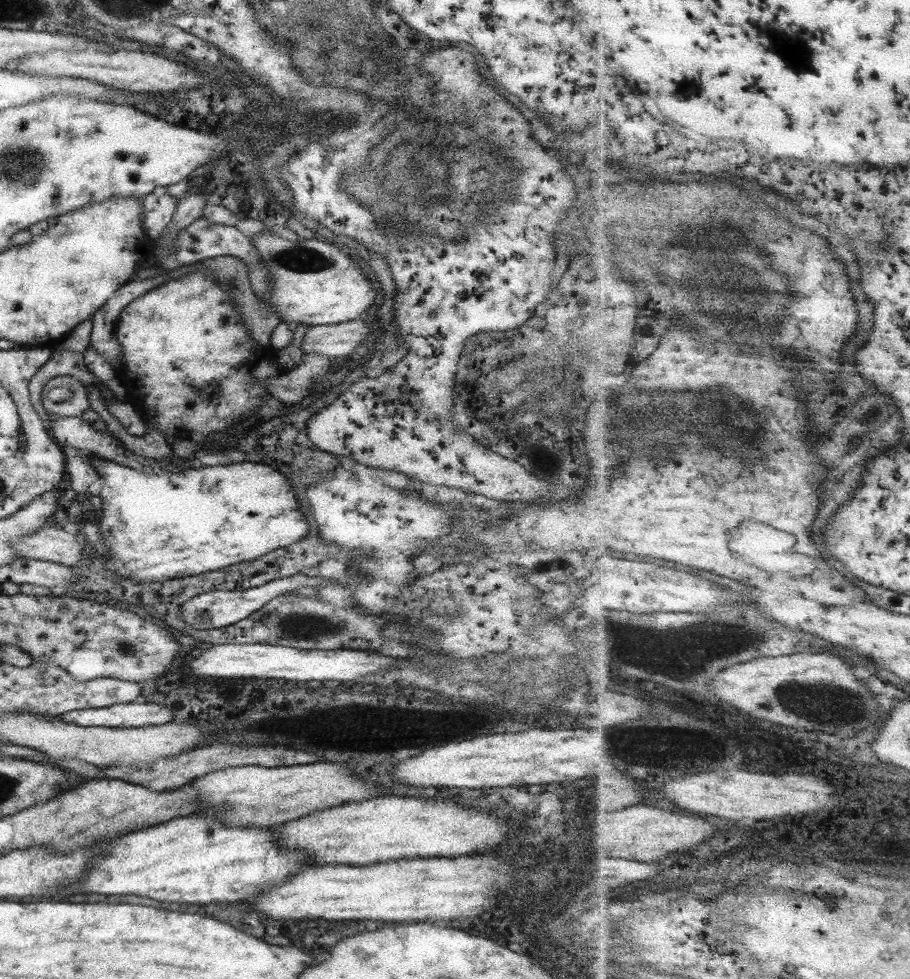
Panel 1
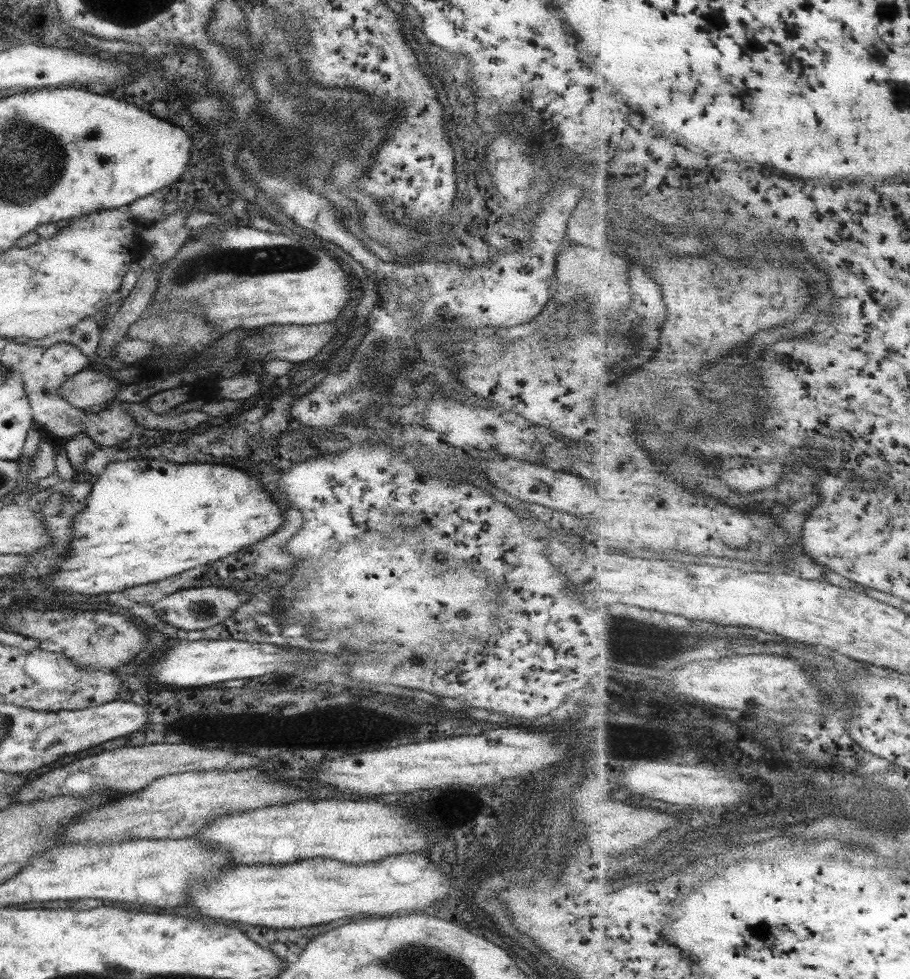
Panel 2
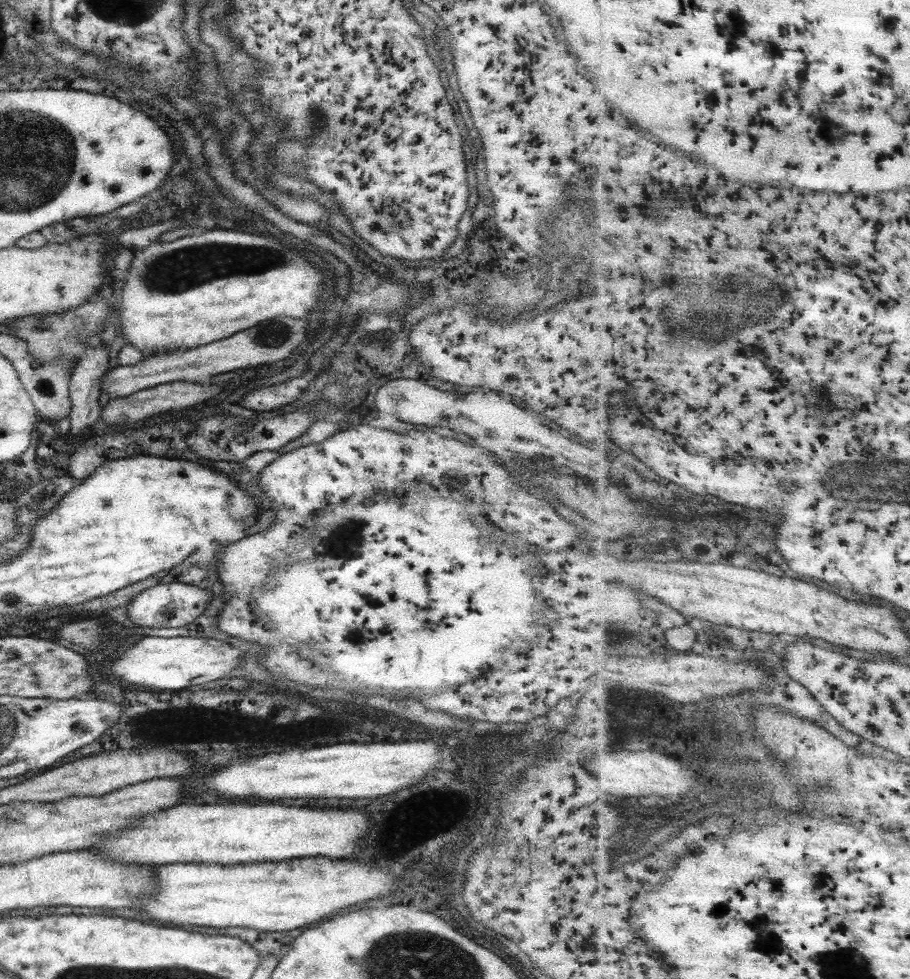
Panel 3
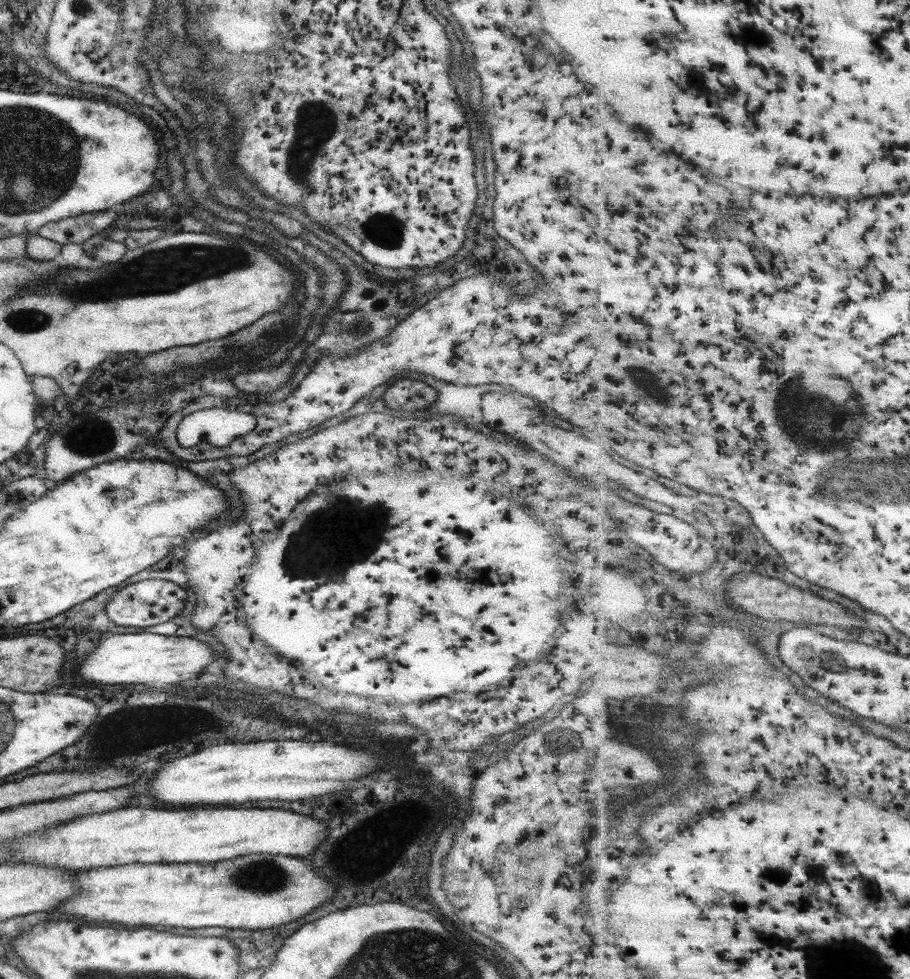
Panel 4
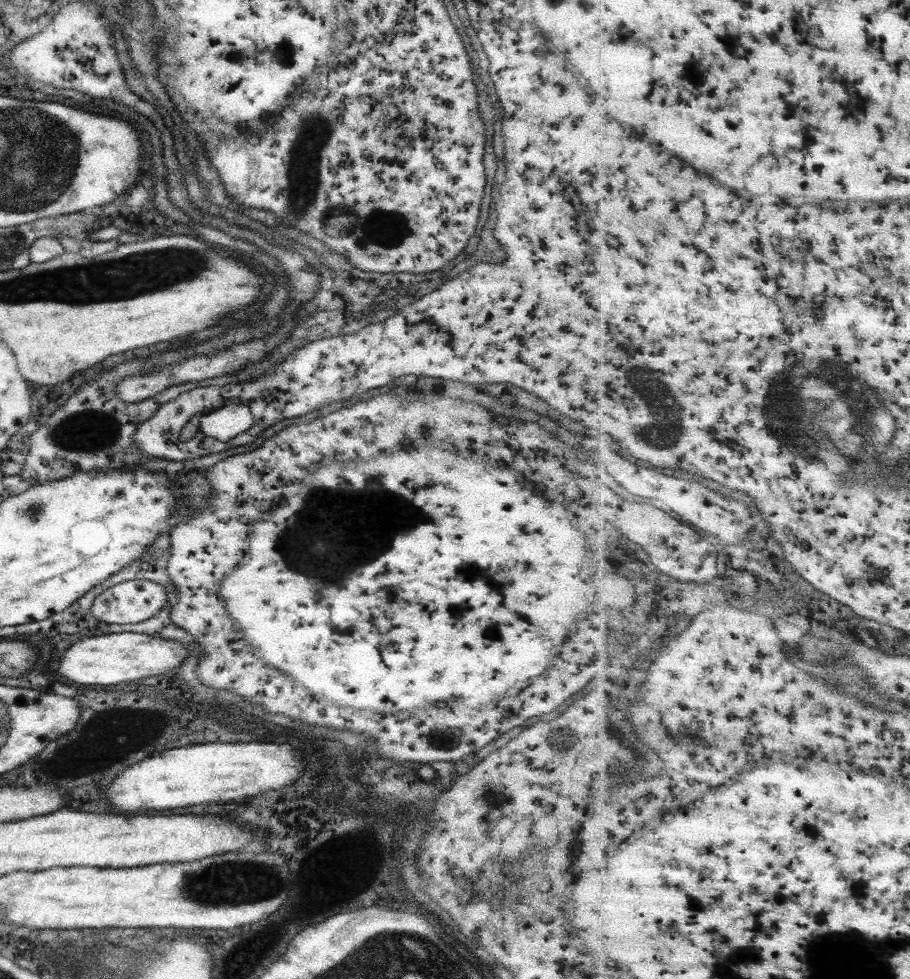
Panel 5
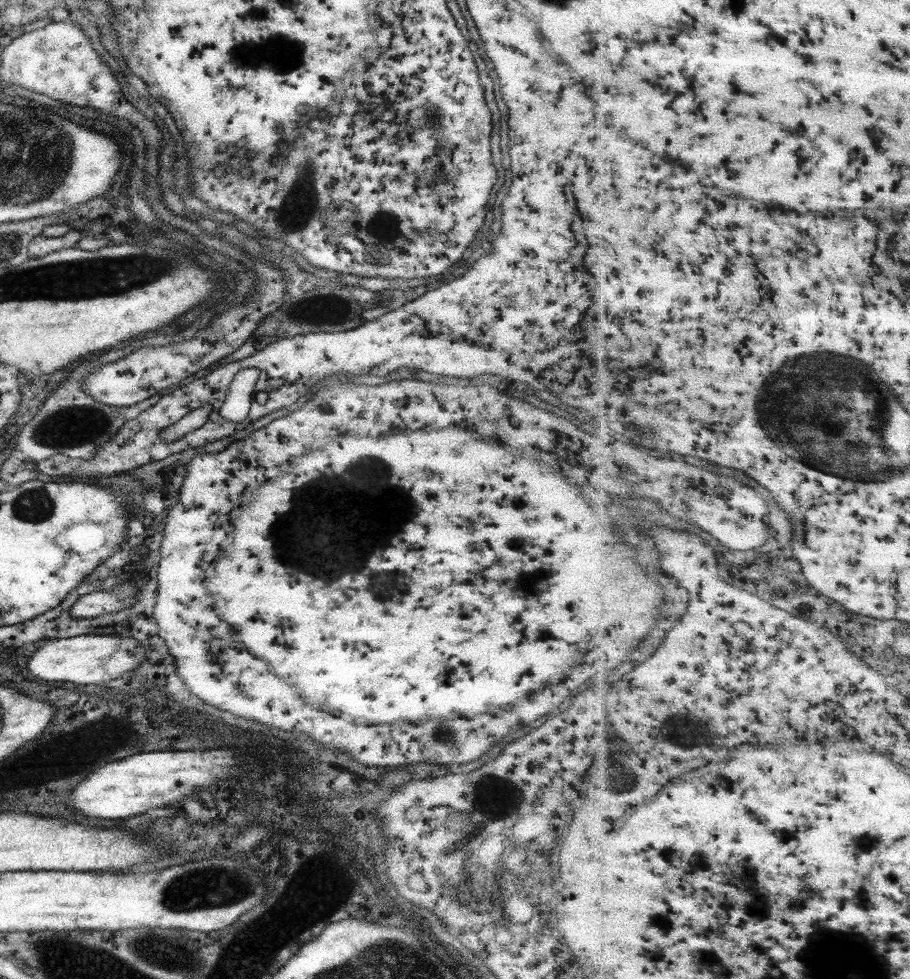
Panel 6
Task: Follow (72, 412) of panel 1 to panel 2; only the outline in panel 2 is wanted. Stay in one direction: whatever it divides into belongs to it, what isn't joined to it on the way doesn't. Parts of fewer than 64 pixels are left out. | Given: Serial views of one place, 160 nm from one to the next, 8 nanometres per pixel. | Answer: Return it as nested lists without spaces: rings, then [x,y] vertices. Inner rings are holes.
[[[89,368],[77,371],[71,378],[65,379],[57,388],[57,393],[73,408],[85,411],[91,406],[115,399],[117,389],[123,387],[121,381]]]

